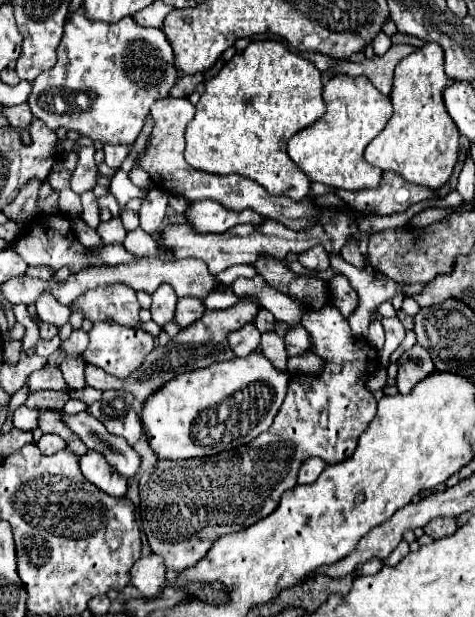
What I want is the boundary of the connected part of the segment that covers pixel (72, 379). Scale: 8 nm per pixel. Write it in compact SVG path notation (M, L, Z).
M82 357L64 359L64 365L60 365L60 369L62 369L68 389L84 389L84 387L78 387L78 375L84 373L84 367L86 367L86 363L82 361Z

